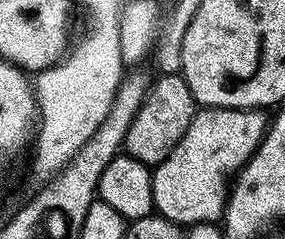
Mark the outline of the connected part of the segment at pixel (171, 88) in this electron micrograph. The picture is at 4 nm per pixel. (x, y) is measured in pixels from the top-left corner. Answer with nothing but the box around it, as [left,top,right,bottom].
[123,73,198,165]

